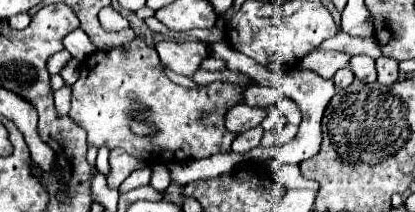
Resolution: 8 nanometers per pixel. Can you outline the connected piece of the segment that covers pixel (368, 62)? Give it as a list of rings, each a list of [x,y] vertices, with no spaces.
[[[354,55],[350,59],[350,69],[362,83],[374,83],[376,81],[376,65],[372,57],[366,55]]]

